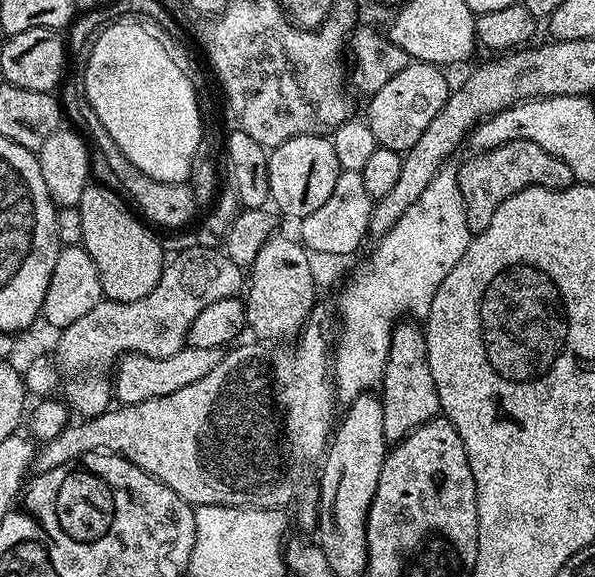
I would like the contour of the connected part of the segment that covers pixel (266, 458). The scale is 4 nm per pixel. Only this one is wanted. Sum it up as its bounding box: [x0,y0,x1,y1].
[33,320,336,510]

